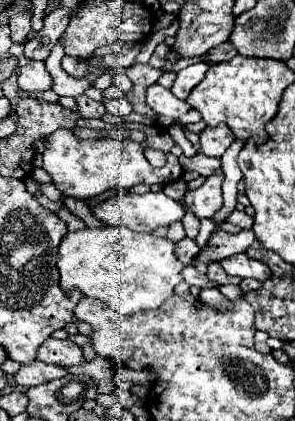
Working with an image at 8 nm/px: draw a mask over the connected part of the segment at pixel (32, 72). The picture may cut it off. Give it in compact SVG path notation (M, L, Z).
M31 60L19 68L19 88L27 92L47 92L53 88L53 78L45 68L45 62Z

